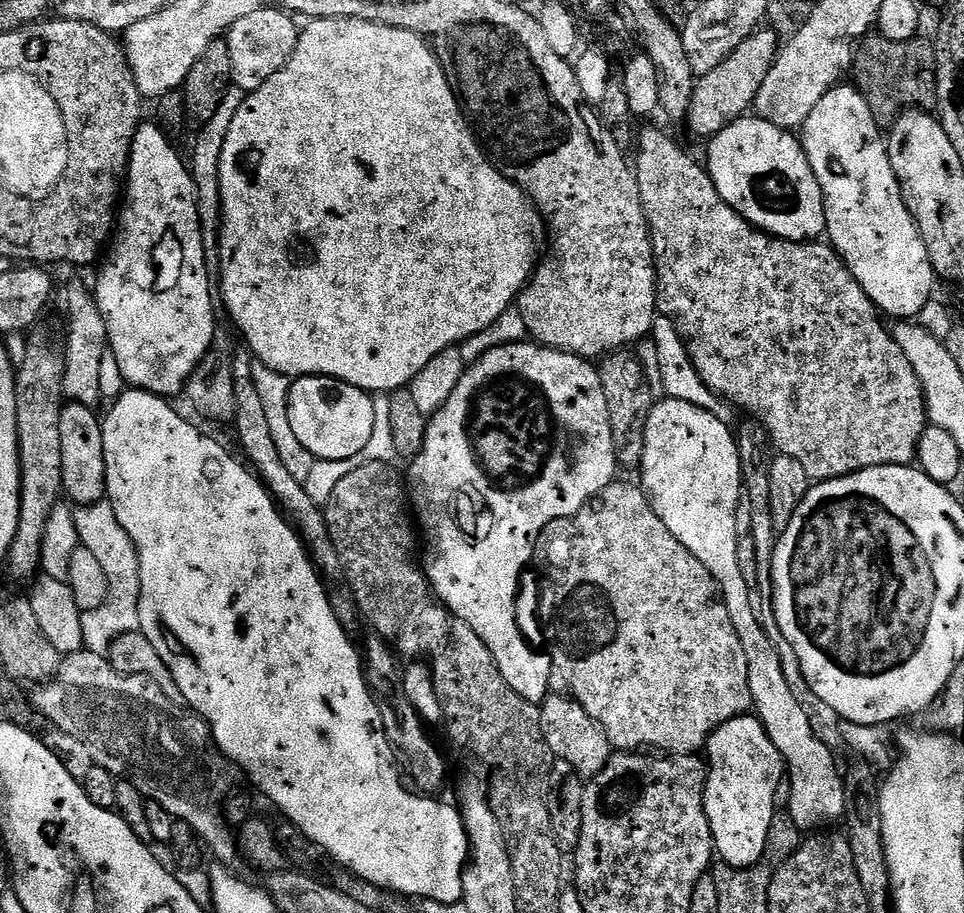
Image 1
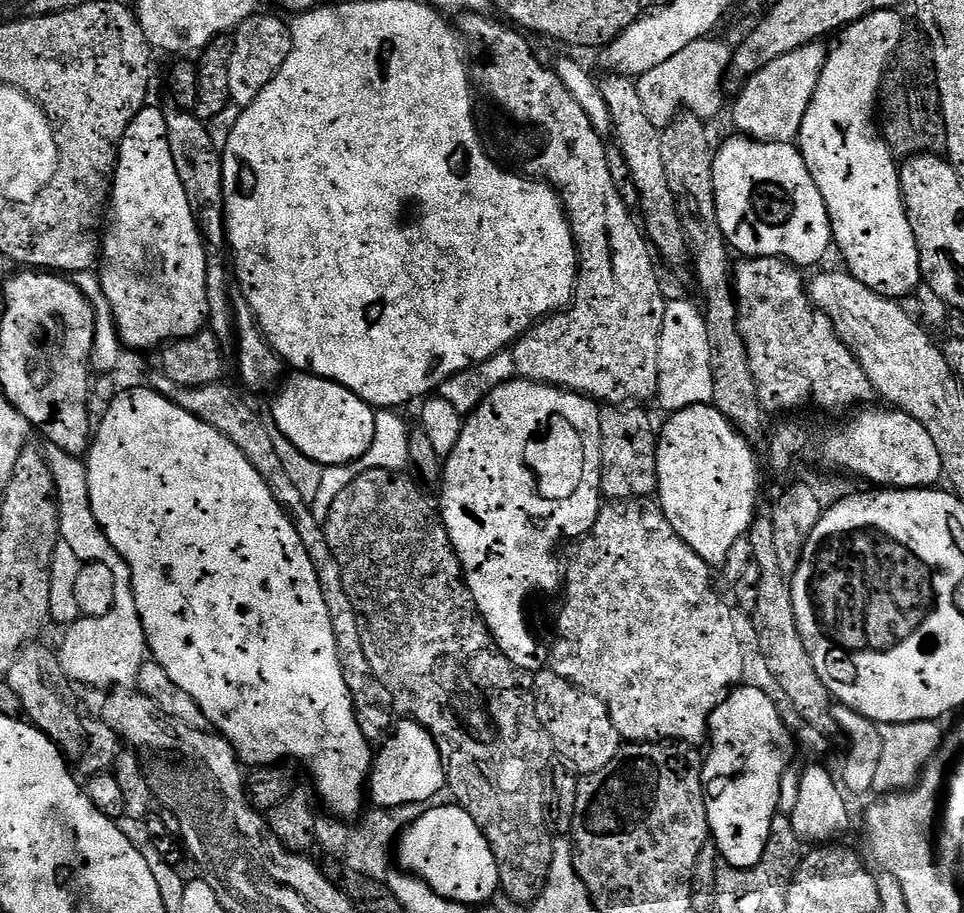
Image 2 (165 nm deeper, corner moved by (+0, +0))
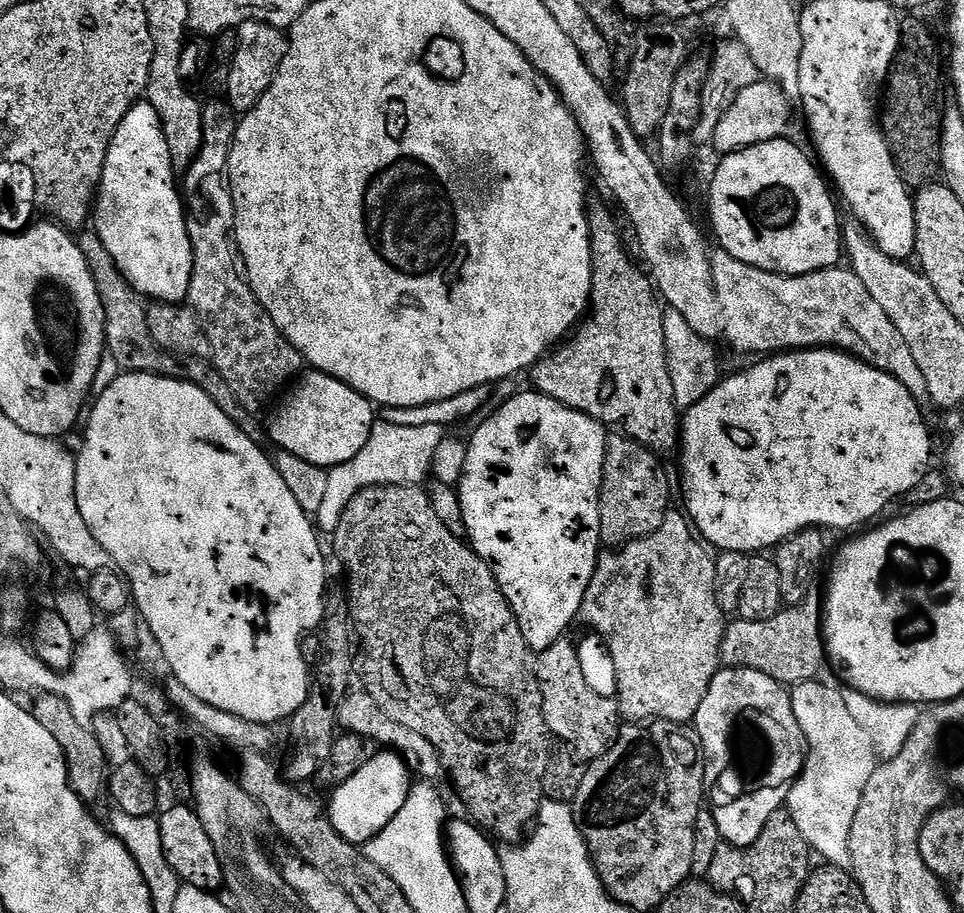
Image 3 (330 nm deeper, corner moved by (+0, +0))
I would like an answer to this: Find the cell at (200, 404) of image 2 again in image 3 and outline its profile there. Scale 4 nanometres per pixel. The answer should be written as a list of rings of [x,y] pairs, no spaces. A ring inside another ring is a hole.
[[[81,231],[78,236],[78,243],[86,258],[86,266],[90,266],[94,286],[98,286],[98,298],[102,298],[104,325],[106,326],[106,334],[104,335],[106,352],[107,355],[114,358],[114,362],[118,362],[121,373],[141,372],[151,376],[165,376],[171,380],[181,380],[187,384],[198,386],[203,392],[210,394],[210,398],[220,407],[222,414],[230,417],[243,432],[253,438],[259,437],[259,432],[260,435],[262,432],[261,421],[237,402],[235,394],[226,384],[226,378],[222,378],[222,374],[218,374],[218,370],[211,362],[204,358],[174,356],[171,352],[164,351],[162,346],[158,346],[158,342],[154,342],[148,329],[145,305],[139,304],[141,301],[137,299],[138,293],[132,289],[130,282],[126,282],[126,278],[118,270],[114,258],[110,258],[102,238],[98,238],[96,231]]]

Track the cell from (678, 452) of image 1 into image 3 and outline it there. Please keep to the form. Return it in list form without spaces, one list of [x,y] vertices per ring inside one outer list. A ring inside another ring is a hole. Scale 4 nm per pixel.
[[[802,348],[789,350],[773,355],[771,358],[760,358],[753,368],[740,372],[737,376],[725,375],[702,402],[687,409],[682,416],[682,453],[680,464],[684,467],[684,504],[686,515],[694,525],[695,531],[713,549],[725,552],[742,552],[756,554],[761,550],[775,549],[784,540],[788,540],[796,532],[805,532],[808,528],[856,528],[867,525],[883,508],[899,501],[930,470],[928,464],[932,460],[932,436],[928,433],[928,424],[920,413],[921,405],[890,374],[851,356],[849,352],[841,352],[839,348]]]

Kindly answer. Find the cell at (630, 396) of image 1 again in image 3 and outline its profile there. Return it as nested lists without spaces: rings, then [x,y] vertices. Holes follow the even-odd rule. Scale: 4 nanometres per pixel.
[[[623,434],[608,436],[608,445],[604,451],[604,477],[600,487],[600,522],[598,536],[604,540],[609,549],[615,550],[631,540],[640,540],[643,536],[654,534],[664,521],[664,516],[670,510],[668,504],[672,500],[672,488],[668,485],[668,476],[660,465],[661,457],[648,449],[645,444],[630,439]]]

